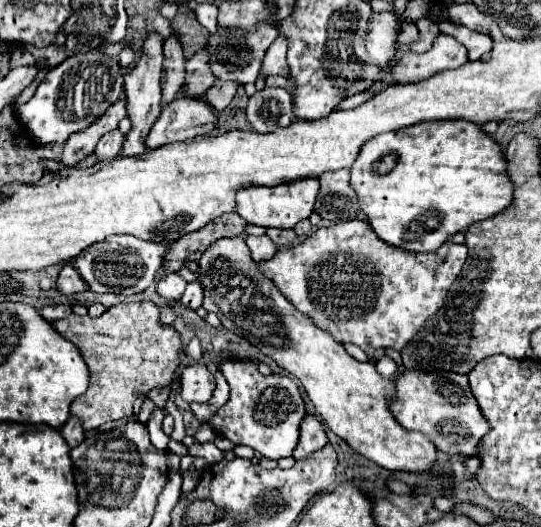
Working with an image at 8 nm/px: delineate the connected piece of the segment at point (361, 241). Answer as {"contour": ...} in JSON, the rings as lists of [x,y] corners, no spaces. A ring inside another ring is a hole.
{"contour":[[[348,220],[316,230],[302,244],[282,248],[280,254],[260,262],[258,266],[262,274],[270,278],[302,314],[308,314],[316,322],[316,326],[330,330],[338,342],[360,346],[372,358],[374,350],[378,348],[402,350],[426,324],[426,320],[438,314],[448,298],[450,286],[462,270],[466,254],[466,246],[454,244],[452,240],[446,240],[438,252],[408,252],[380,240],[370,222]]]}

